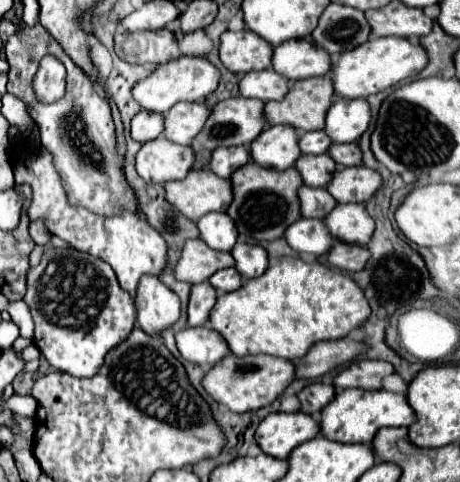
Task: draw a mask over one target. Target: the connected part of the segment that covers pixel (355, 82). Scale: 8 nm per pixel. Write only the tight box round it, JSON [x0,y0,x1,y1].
[333,37,429,99]

